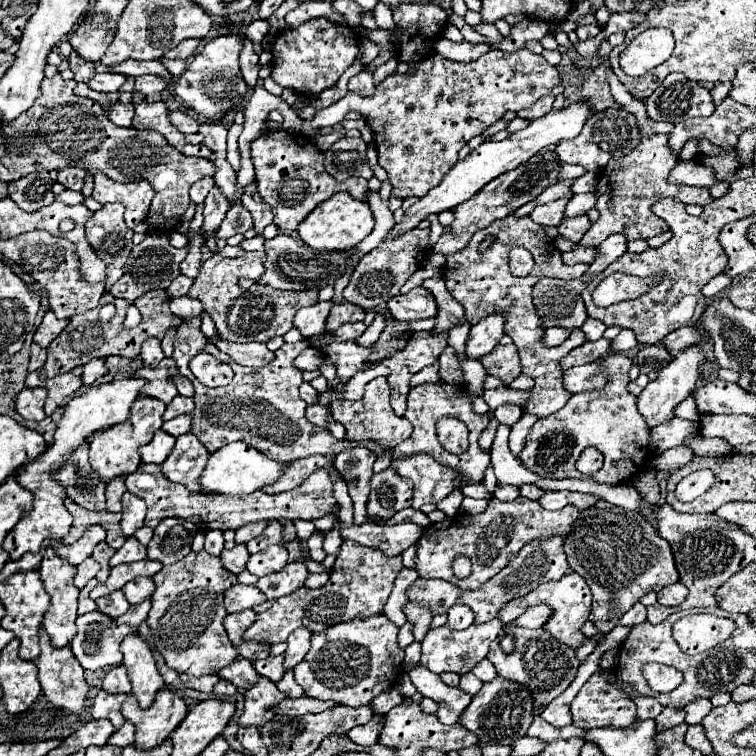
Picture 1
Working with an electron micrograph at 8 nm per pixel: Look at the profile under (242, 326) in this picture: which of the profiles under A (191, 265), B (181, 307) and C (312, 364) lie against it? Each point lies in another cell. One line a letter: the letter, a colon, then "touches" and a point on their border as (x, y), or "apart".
A: touches (199, 271)
B: touches (199, 300)
C: apart

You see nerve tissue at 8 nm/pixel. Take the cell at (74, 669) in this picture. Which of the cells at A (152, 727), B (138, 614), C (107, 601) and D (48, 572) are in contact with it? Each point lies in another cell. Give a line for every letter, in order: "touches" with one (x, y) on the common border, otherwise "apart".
A: apart
B: apart
C: apart
D: touches (50, 642)

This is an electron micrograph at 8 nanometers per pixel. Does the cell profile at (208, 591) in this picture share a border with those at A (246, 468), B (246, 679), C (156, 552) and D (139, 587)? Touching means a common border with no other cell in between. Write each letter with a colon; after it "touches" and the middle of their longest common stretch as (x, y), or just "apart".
A: apart
B: touches (227, 665)
C: touches (178, 560)
D: touches (154, 586)

